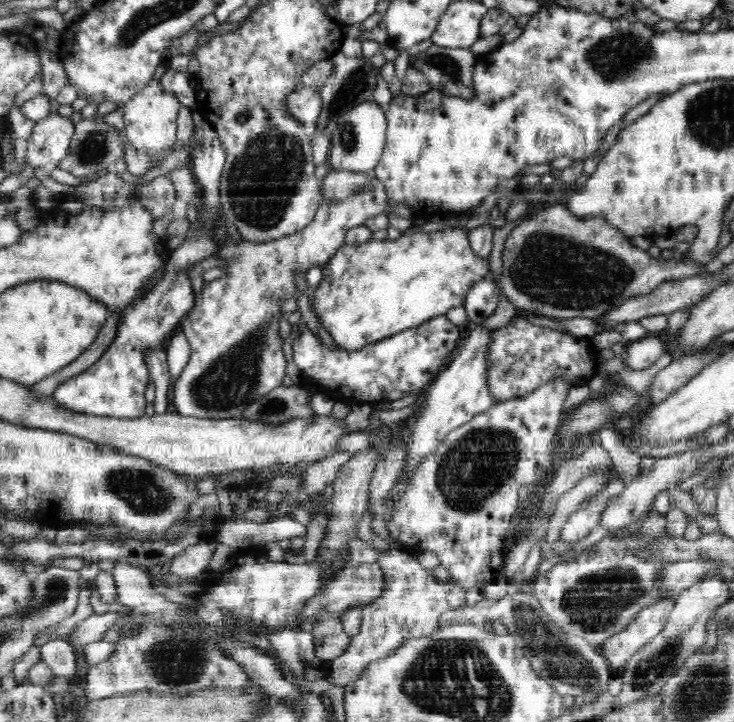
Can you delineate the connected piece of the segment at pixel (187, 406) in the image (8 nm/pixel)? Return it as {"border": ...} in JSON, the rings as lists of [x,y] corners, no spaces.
{"border":[[[375,178],[366,188],[352,196],[322,202],[314,220],[298,232],[269,241],[228,240],[226,244],[222,244],[218,258],[225,260],[226,276],[204,285],[197,295],[193,310],[180,324],[181,331],[191,346],[191,353],[173,386],[177,412],[184,416],[207,419],[240,417],[254,400],[282,386],[282,379],[288,373],[288,368],[282,351],[285,340],[278,334],[278,324],[280,318],[283,318],[280,304],[288,298],[295,298],[296,274],[306,274],[306,270],[316,264],[328,264],[334,254],[345,246],[346,232],[350,228],[364,225],[369,218],[388,210],[385,187]]]}

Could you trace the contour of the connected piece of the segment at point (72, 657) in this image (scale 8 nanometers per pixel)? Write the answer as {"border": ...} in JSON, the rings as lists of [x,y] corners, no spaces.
{"border":[[[50,640],[41,648],[41,661],[52,669],[54,676],[74,679],[76,677],[76,650],[67,640]]]}

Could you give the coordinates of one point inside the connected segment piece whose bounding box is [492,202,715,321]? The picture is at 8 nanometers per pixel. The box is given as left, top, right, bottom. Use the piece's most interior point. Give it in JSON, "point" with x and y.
{"point":[555,264]}

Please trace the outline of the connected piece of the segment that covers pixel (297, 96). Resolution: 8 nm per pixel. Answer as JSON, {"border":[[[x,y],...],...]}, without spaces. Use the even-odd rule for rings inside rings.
{"border":[[[300,84],[286,98],[286,107],[288,107],[288,114],[298,122],[317,124],[317,120],[322,114],[322,98],[318,91]]]}

